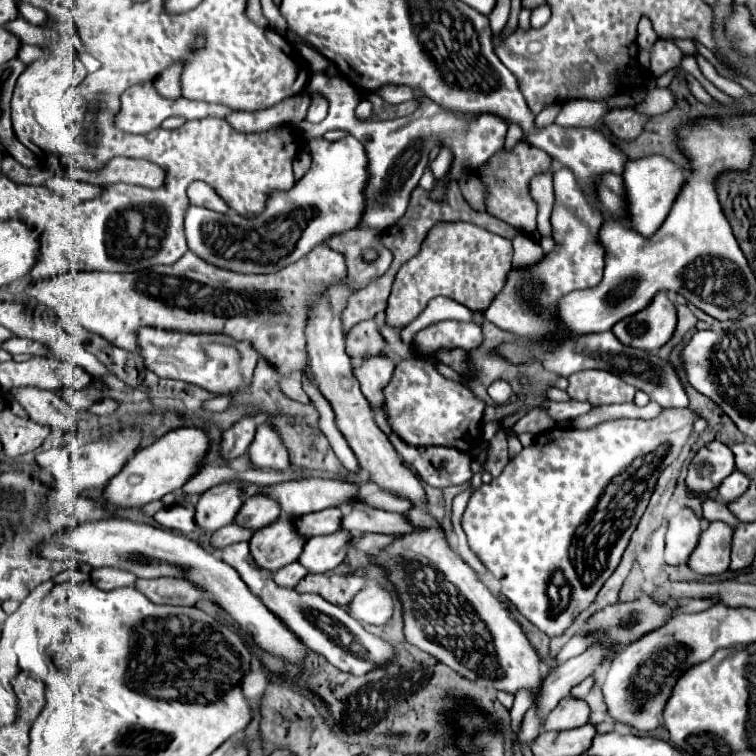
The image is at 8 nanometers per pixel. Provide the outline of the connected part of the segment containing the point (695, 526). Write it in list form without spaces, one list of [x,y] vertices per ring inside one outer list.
[[[683,508],[679,514],[675,514],[669,520],[665,562],[671,566],[687,562],[699,542],[699,534],[701,534],[701,520],[695,516],[693,510]]]

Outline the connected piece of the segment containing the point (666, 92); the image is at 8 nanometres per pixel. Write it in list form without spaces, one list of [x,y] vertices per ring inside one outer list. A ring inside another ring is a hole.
[[[649,88],[647,90],[647,98],[645,102],[635,106],[635,109],[639,113],[643,113],[648,116],[655,116],[655,114],[663,114],[663,112],[669,112],[671,108],[675,106],[675,96],[671,94],[669,88]]]

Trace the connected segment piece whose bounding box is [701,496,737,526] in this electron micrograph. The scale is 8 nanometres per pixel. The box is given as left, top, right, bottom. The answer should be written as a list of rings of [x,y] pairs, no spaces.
[[[703,496],[701,500],[703,500],[701,508],[703,508],[703,518],[705,520],[721,520],[721,522],[727,522],[731,526],[737,526],[737,518],[727,510],[727,506],[723,502],[719,504],[711,496]]]

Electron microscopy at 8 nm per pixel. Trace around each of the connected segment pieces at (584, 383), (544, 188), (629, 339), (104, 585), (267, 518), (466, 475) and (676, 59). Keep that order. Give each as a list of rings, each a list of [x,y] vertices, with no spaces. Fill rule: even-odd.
[[[583,370],[571,374],[565,392],[571,400],[593,402],[593,406],[623,404],[633,402],[635,398],[635,388],[631,384],[605,370]]]
[[[555,162],[549,172],[537,174],[529,184],[529,194],[537,204],[537,230],[545,236],[551,236],[551,208],[553,208],[553,172],[559,168]]]
[[[657,294],[651,302],[651,306],[647,306],[647,310],[641,310],[639,314],[633,314],[631,318],[623,318],[621,322],[617,322],[613,326],[613,334],[619,338],[621,344],[631,346],[631,348],[639,348],[645,352],[657,352],[665,342],[669,342],[669,338],[675,332],[675,324],[677,324],[677,312],[675,306],[671,304],[671,300],[667,298],[667,294]]]
[[[99,568],[91,572],[91,582],[99,590],[115,590],[121,586],[133,586],[137,580],[135,574],[119,568]]]
[[[255,494],[245,500],[235,522],[239,522],[241,526],[251,526],[253,530],[259,530],[259,528],[275,522],[279,518],[279,512],[281,512],[281,508],[275,498],[271,498],[267,494]]]
[[[389,436],[393,442],[395,450],[399,456],[409,462],[421,476],[423,482],[435,488],[447,488],[455,484],[465,484],[471,480],[473,472],[469,468],[471,456],[463,454],[455,448],[429,448],[429,450],[419,450],[411,446],[403,446],[399,438]]]
[[[667,40],[667,42],[655,42],[655,46],[651,48],[651,72],[659,78],[661,74],[665,74],[671,68],[677,68],[681,64],[681,58],[685,54],[681,52],[681,48]]]

